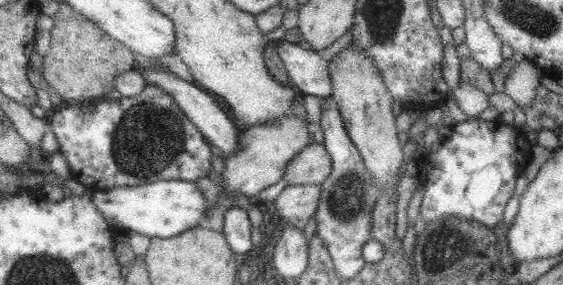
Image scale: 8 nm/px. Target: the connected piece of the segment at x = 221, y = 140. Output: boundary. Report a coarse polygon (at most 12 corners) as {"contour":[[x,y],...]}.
{"contour":[[138,68],[223,157],[239,134],[220,99],[167,69]]}

